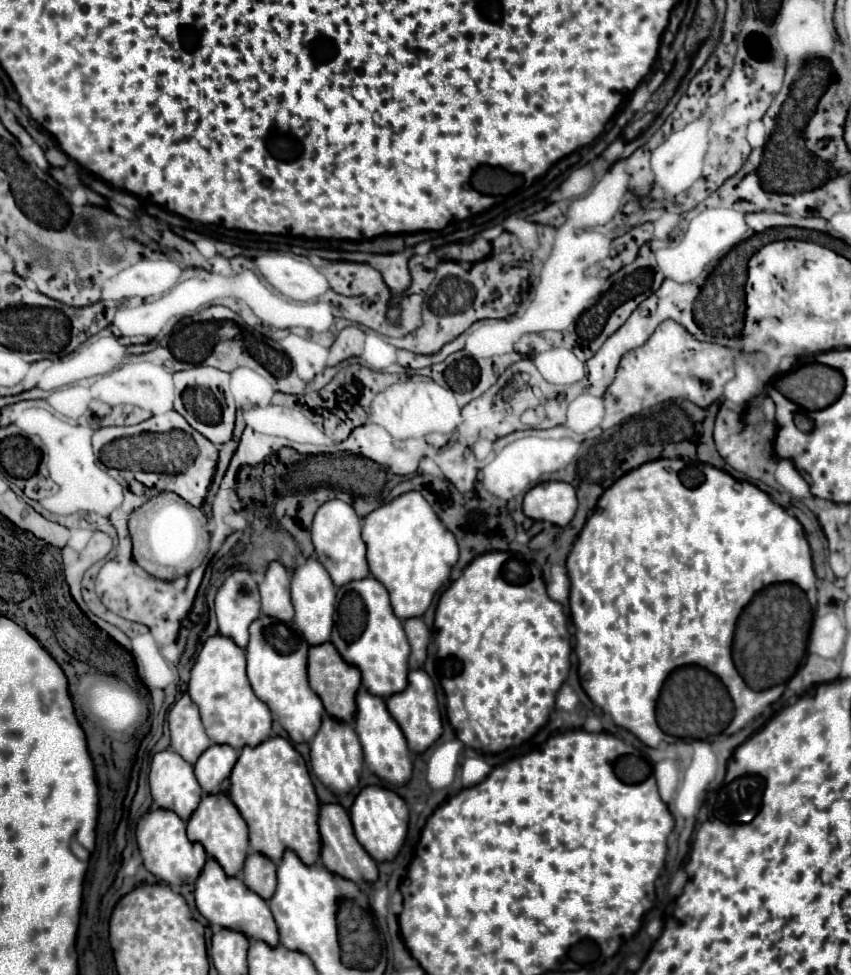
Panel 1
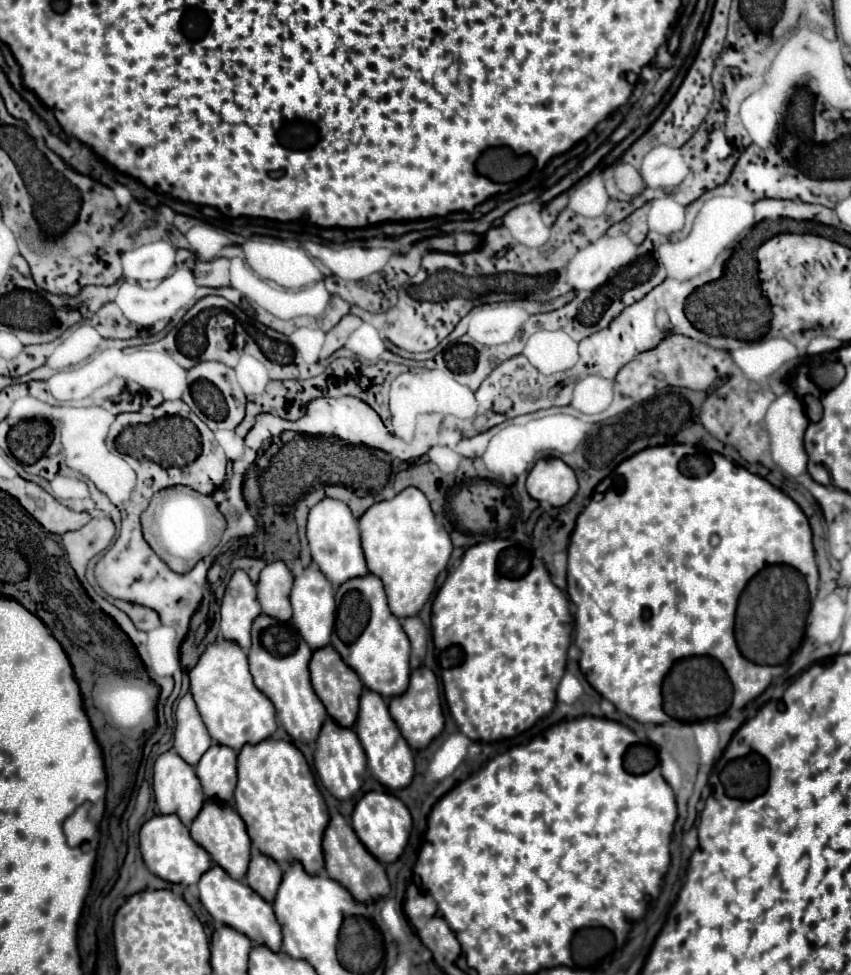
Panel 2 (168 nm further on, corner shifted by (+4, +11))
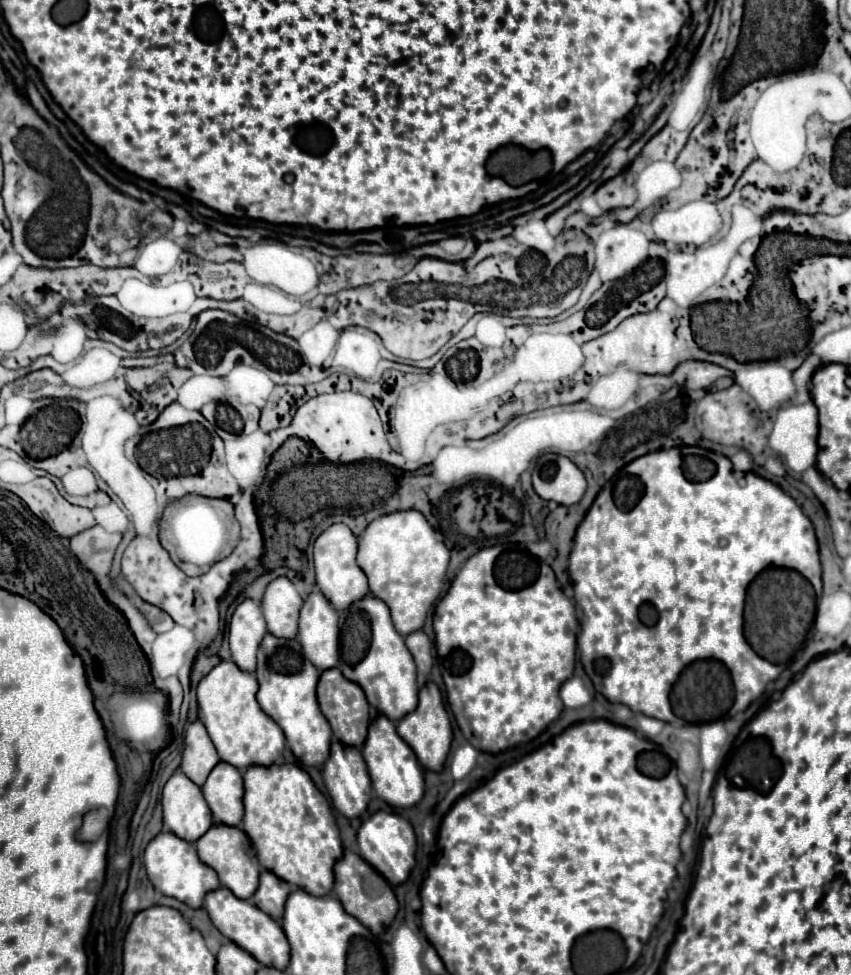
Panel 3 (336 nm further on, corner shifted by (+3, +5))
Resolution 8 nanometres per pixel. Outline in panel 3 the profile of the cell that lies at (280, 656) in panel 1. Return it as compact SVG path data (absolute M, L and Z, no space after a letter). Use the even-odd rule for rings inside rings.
M265 634L257 652L257 702L283 730L289 748L305 766L321 766L329 756L331 744L331 726L321 714L315 698L315 686L319 670L295 648L291 640Z

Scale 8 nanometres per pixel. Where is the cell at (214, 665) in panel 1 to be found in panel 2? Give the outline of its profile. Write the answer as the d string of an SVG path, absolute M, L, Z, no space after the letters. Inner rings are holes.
M218 640L206 648L198 664L190 670L190 692L216 744L240 752L244 744L268 740L278 728L274 704L252 682L246 652L230 640Z

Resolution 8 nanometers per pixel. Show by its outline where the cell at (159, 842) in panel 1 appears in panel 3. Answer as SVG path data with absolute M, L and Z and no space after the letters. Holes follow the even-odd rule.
M159 832L145 848L143 854L145 870L151 880L151 884L165 896L173 896L181 902L185 902L191 908L199 908L203 904L203 898L209 890L219 888L217 872L209 866L205 866L195 850L195 844L185 842L183 838L177 838L173 832Z

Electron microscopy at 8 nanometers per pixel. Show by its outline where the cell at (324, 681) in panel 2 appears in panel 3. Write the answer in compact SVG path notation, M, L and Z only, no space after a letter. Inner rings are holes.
M337 668L323 670L317 684L317 700L319 700L321 712L325 714L325 718L329 718L335 738L339 738L347 746L357 746L357 748L363 746L365 730L369 726L369 704L365 700L361 686L357 686L355 682L349 682Z

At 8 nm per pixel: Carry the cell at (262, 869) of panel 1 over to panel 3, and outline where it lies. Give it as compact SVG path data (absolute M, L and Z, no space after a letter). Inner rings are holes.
M263 870L261 876L259 876L259 888L255 890L255 894L251 896L251 902L265 910L271 918L279 920L281 914L283 914L283 904L285 904L285 898L289 896L291 892L291 886L277 878L273 872L269 870Z

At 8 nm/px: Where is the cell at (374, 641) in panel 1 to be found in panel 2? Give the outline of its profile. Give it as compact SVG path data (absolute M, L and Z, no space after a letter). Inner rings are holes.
M372 574L354 578L344 582L338 594L342 594L342 600L336 614L332 648L360 676L368 690L378 692L386 700L404 694L410 682L410 644L400 620L388 608L382 580Z

